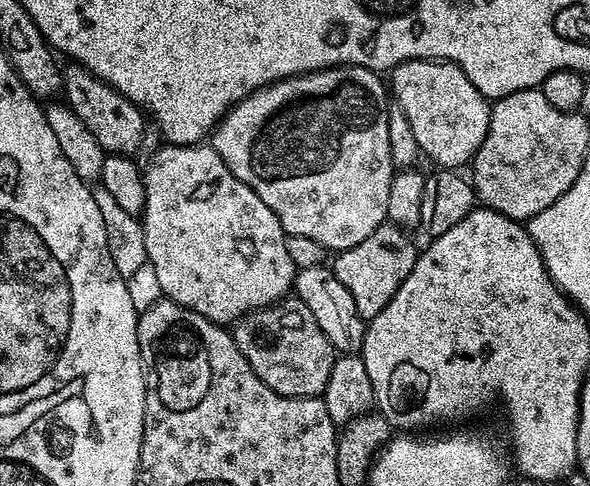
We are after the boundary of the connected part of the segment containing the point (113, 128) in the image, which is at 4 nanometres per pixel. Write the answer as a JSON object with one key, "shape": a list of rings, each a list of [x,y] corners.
{"shape":[[[69,62],[63,68],[64,85],[62,88],[63,98],[78,117],[86,124],[86,129],[94,135],[101,149],[109,155],[135,156],[136,150],[142,142],[142,135],[146,130],[145,112],[141,111],[136,104],[128,100],[125,95],[118,93],[106,81],[102,81],[92,71],[87,71],[78,63]]]}

